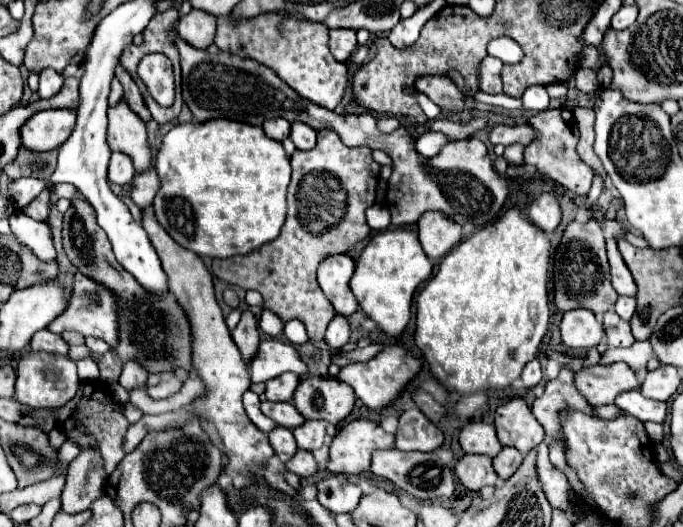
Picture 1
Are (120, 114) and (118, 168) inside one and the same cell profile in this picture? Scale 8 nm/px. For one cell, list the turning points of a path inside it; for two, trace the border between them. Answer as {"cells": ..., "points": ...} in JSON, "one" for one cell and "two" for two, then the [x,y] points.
{"cells":"two","points":[[112,152],[119,152],[124,154],[124,156],[129,156],[132,161],[132,166],[135,168],[136,174]]}

